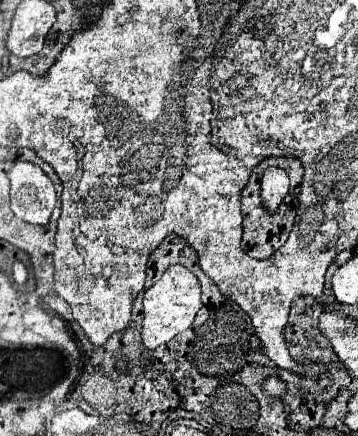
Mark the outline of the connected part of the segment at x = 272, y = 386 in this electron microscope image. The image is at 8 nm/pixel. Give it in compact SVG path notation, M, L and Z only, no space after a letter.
M270 375L270 377L264 377L262 391L264 391L268 397L272 397L272 399L280 399L280 397L284 397L284 395L288 393L288 387L286 387L286 383L284 383L280 377Z

